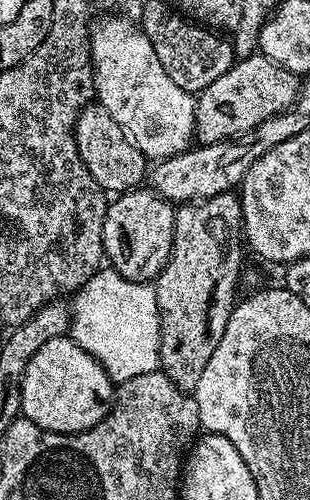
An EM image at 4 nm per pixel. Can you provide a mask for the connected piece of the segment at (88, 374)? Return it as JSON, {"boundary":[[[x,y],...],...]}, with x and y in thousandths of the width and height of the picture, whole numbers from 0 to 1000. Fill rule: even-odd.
{"boundary":[[[219,670],[181,672],[139,684],[139,692],[113,700],[100,724],[87,724],[87,740],[68,766],[68,832],[113,844],[113,852],[168,864],[229,868],[294,860],[294,852],[306,852],[352,826],[368,790],[365,758],[339,746],[326,726],[294,708],[281,708],[281,700],[268,700],[268,692],[245,688]]]}

